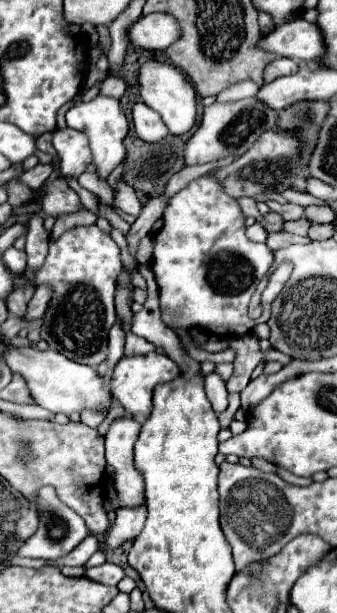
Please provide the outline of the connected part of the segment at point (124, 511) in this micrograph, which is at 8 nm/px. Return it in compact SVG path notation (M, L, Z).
M146 504L134 508L120 508L116 510L116 520L112 528L106 532L106 546L116 548L126 540L134 540L140 534L140 528L146 520Z

